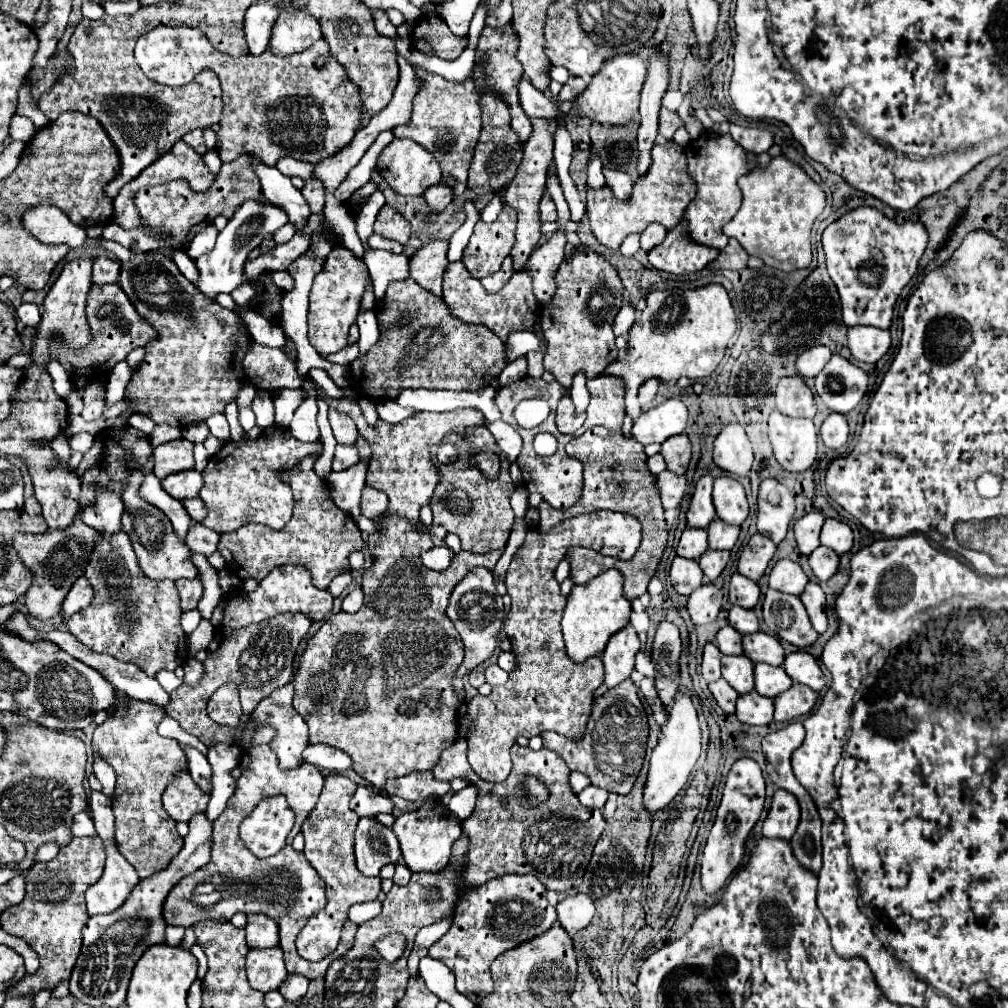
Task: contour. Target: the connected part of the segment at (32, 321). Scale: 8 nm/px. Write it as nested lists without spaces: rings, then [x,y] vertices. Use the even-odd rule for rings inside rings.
[[[20,304],[16,308],[16,316],[24,322],[24,326],[38,326],[40,310],[36,304]]]

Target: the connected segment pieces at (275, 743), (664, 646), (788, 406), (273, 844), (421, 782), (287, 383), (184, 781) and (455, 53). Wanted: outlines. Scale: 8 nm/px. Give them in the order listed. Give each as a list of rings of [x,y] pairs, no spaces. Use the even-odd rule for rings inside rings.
[[[286,684],[284,688],[278,688],[268,698],[264,698],[256,706],[256,710],[252,714],[252,722],[248,724],[248,728],[244,732],[244,738],[242,738],[242,748],[252,748],[252,736],[256,732],[256,728],[262,728],[262,726],[274,728],[276,736],[272,738],[272,742],[268,746],[272,748],[272,752],[276,754],[276,758],[280,762],[280,768],[284,768],[284,770],[292,770],[292,768],[304,764],[302,752],[308,746],[308,726],[304,724],[304,718],[294,710],[294,706],[292,706],[292,694],[294,694],[292,684]]]
[[[662,620],[656,628],[650,656],[656,668],[656,690],[664,706],[668,706],[674,694],[678,692],[680,678],[674,678],[674,676],[678,674],[680,652],[682,652],[682,642],[680,642],[680,632],[676,624]]]
[[[784,376],[776,386],[776,408],[792,418],[814,418],[814,394],[802,376]]]
[[[268,796],[268,798],[260,800],[260,804],[252,810],[252,814],[248,814],[242,820],[240,838],[242,838],[242,842],[246,842],[246,848],[254,856],[268,858],[268,856],[274,856],[276,852],[282,850],[292,826],[294,826],[294,812],[292,812],[292,808],[288,808],[286,796]]]
[[[412,772],[404,778],[386,780],[384,792],[388,796],[400,796],[404,800],[426,800],[426,798],[442,798],[450,792],[448,782],[440,782],[432,776],[432,772]]]
[[[252,344],[244,358],[244,368],[258,388],[282,390],[300,388],[308,382],[308,376],[300,376],[296,364],[280,348],[268,348],[262,344]]]
[[[182,772],[180,778],[174,780],[162,796],[168,816],[174,818],[176,822],[188,822],[192,814],[204,812],[208,800],[210,796],[206,796],[196,786],[196,782],[190,778],[188,772]]]
[[[426,14],[412,28],[412,44],[426,54],[434,54],[444,60],[454,60],[460,56],[468,40],[454,36],[438,14]]]

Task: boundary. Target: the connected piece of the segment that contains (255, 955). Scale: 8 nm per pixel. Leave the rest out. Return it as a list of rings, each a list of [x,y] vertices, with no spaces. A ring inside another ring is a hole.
[[[280,946],[276,948],[250,948],[246,956],[246,972],[248,982],[254,990],[268,992],[276,990],[284,978],[288,976],[284,968],[284,952]]]

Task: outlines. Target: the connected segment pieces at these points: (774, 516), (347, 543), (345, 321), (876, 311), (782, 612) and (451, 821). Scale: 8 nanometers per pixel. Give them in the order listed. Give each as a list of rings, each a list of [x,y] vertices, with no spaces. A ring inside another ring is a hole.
[[[766,478],[758,492],[758,532],[780,544],[786,536],[788,524],[794,514],[794,498],[786,486],[774,478]]]
[[[306,456],[290,470],[278,472],[278,476],[292,486],[295,500],[293,516],[282,530],[272,530],[268,526],[250,522],[220,536],[218,552],[226,558],[226,568],[240,580],[256,578],[262,580],[272,568],[282,564],[300,564],[312,572],[312,582],[316,588],[324,590],[332,582],[332,576],[350,568],[348,556],[354,550],[362,550],[362,532],[356,522],[340,512],[330,494],[328,486],[314,472],[316,456]]]
[[[340,242],[334,244],[332,252],[326,258],[322,272],[314,276],[314,284],[310,290],[310,308],[308,308],[308,338],[310,344],[322,354],[340,352],[348,340],[348,328],[356,320],[362,294],[366,284],[370,282],[370,274],[362,258],[354,256]]]
[[[858,206],[854,210],[848,210],[842,218],[828,224],[828,228],[822,232],[822,246],[826,254],[826,266],[828,274],[834,280],[840,302],[842,302],[842,320],[846,326],[878,326],[878,328],[890,328],[892,324],[892,308],[902,292],[902,288],[910,282],[918,268],[918,260],[922,258],[926,246],[928,246],[928,230],[922,222],[904,222],[898,224],[890,220],[884,212],[870,208],[870,206]]]
[[[768,590],[764,598],[764,622],[778,638],[798,648],[806,648],[818,638],[804,604],[792,594]]]
[[[428,800],[418,812],[408,812],[408,814],[402,814],[400,818],[396,818],[392,824],[392,832],[396,834],[404,862],[412,872],[422,872],[422,870],[436,872],[448,864],[450,846],[454,840],[460,838],[462,822],[452,812],[448,812],[448,808],[442,802]]]

